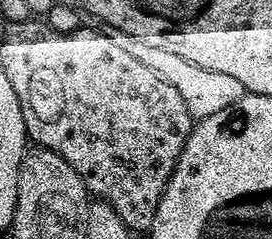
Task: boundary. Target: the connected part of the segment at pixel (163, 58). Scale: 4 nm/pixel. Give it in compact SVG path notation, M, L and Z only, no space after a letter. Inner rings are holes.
M110 29L108 35L112 43L116 43L127 55L132 55L132 59L137 59L139 63L144 63L148 71L156 71L160 79L164 79L176 91L180 91L180 96L184 99L184 104L188 106L188 111L193 115L195 122L208 119L212 115L220 115L220 111L228 111L236 103L240 103L242 97L247 96L244 83L232 79L232 75L219 75L216 71L204 71L204 67L196 67L196 63L187 63L176 55L168 51L159 51L156 47L148 47L140 43L138 39L132 39L132 35L124 35L124 31Z

